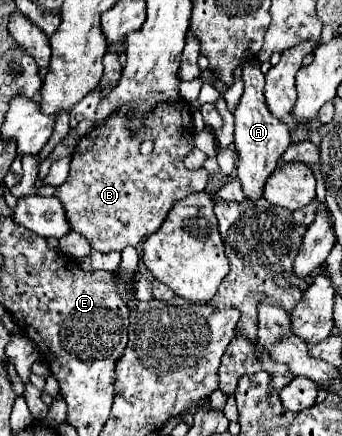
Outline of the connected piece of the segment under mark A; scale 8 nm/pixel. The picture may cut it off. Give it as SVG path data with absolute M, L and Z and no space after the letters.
M255 63L253 67L249 67L249 65L243 67L243 83L245 83L245 93L243 93L237 109L233 111L235 147L239 153L237 175L239 175L243 193L251 201L257 201L263 197L263 185L269 179L269 175L275 171L279 157L283 155L285 147L289 147L289 143L291 143L291 137L289 137L289 127L285 123L281 123L279 119L275 119L265 105L265 97L263 97L265 77L259 69L259 63Z

